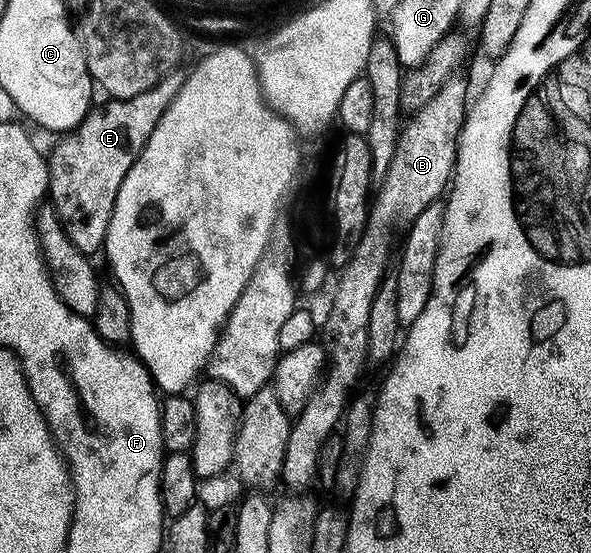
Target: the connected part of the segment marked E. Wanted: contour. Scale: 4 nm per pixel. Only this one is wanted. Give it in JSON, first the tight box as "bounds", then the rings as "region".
{"bounds":[46,69,186,257],"region":[[[173,69],[163,75],[146,93],[138,93],[138,97],[129,99],[108,99],[104,104],[93,106],[88,116],[74,128],[73,131],[61,134],[52,152],[47,152],[46,162],[48,164],[48,195],[51,206],[56,208],[56,216],[61,225],[66,229],[70,241],[74,241],[76,248],[89,257],[95,256],[103,248],[106,229],[110,225],[112,210],[118,197],[118,189],[130,173],[130,165],[136,160],[140,150],[146,145],[150,133],[158,125],[162,113],[174,101],[174,97],[182,89],[186,75],[180,69]]]}

